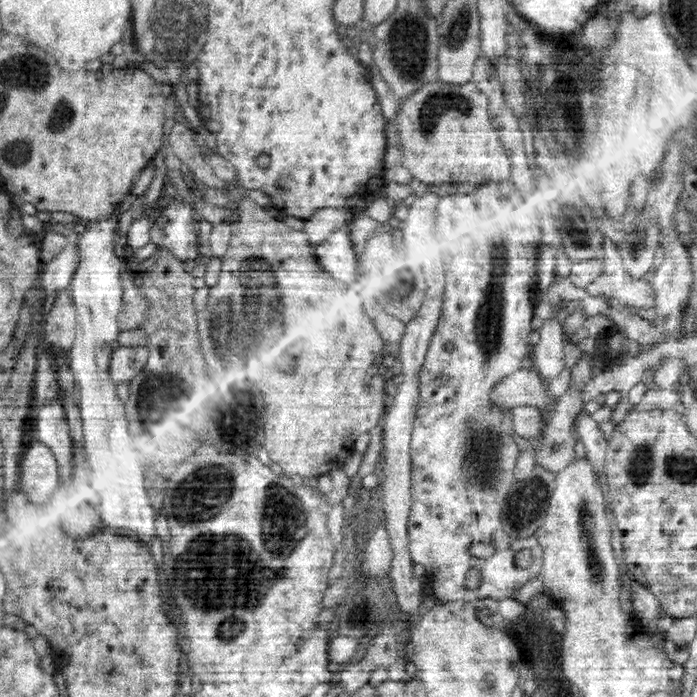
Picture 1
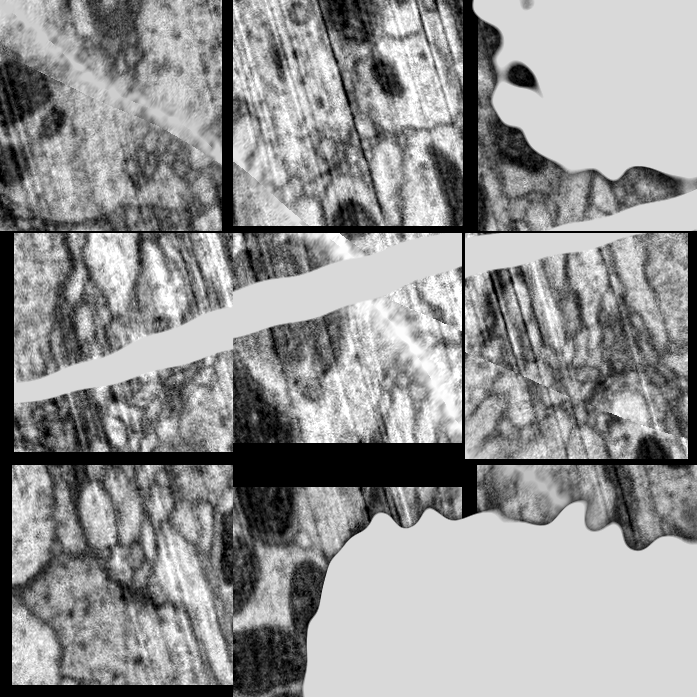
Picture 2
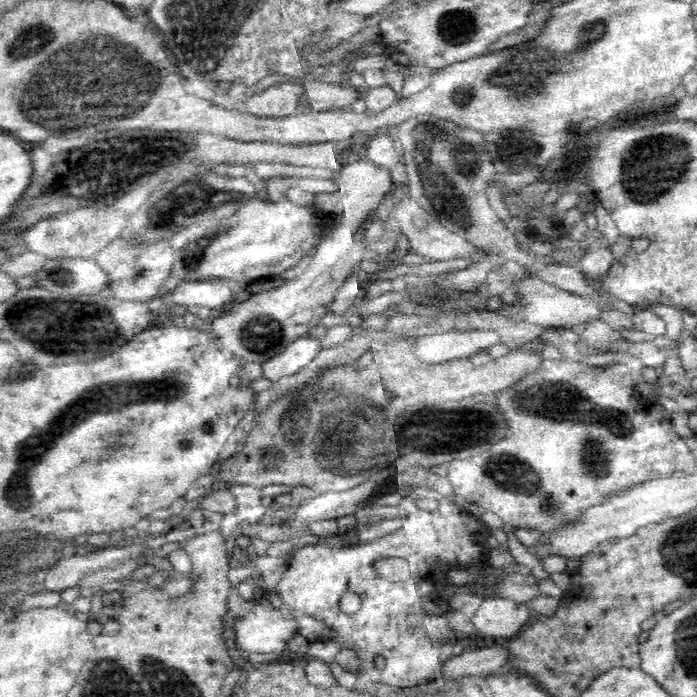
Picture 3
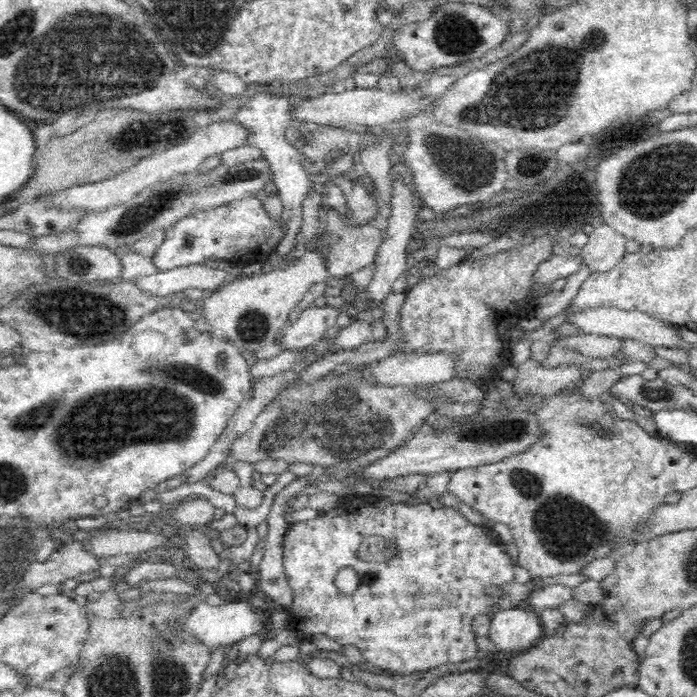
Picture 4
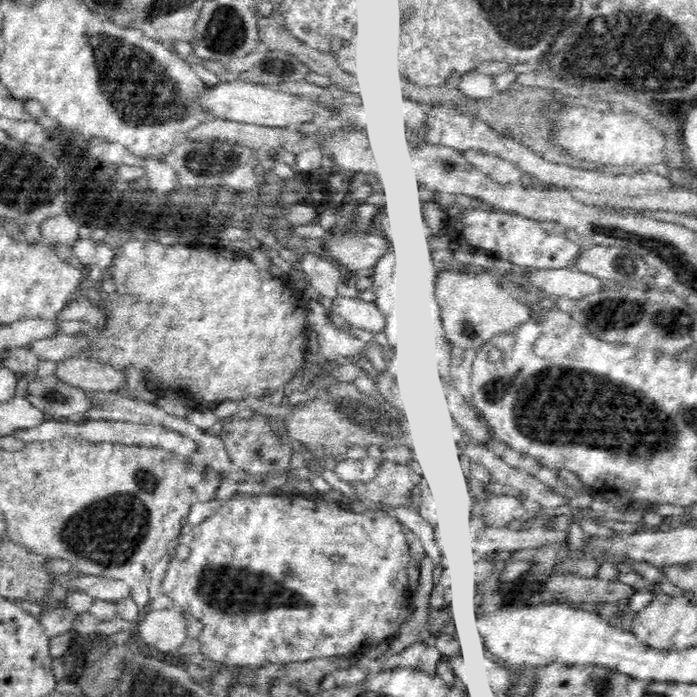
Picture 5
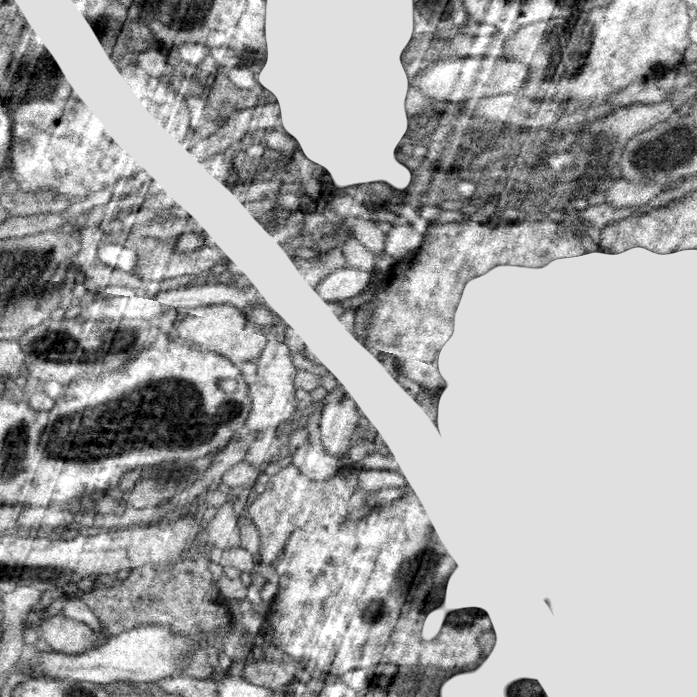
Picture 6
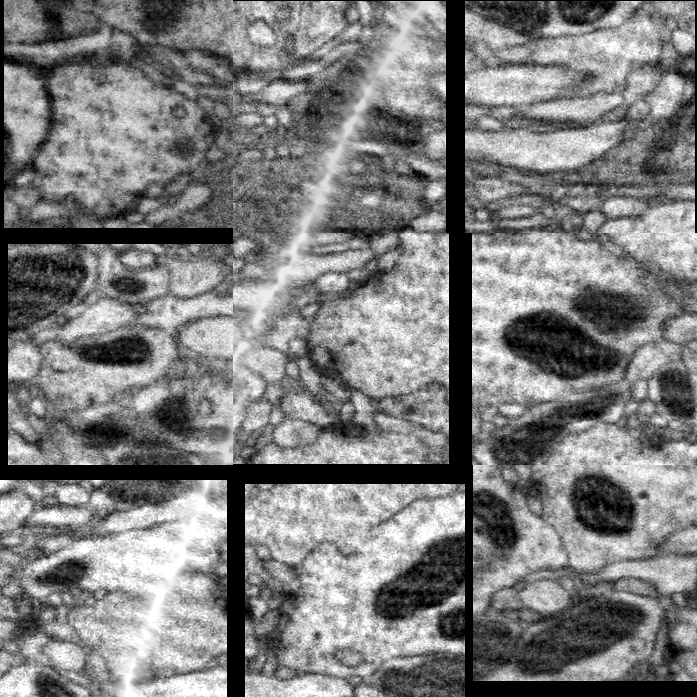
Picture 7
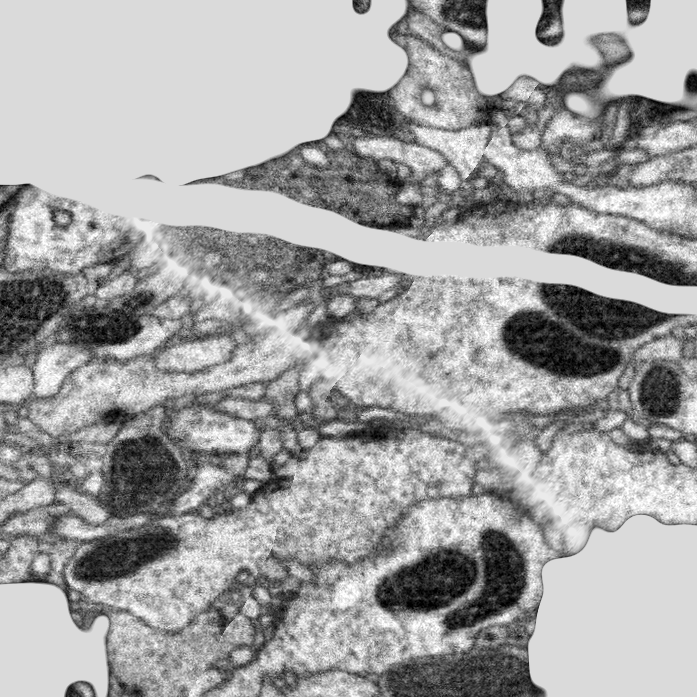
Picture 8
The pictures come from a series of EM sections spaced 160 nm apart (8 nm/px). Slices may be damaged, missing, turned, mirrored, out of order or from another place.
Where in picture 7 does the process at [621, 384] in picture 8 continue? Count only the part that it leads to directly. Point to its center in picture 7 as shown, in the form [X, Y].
[648, 358]

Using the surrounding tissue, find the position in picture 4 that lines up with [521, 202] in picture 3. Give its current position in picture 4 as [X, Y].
[525, 217]

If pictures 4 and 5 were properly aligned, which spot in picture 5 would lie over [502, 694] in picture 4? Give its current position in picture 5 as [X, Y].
[184, 696]

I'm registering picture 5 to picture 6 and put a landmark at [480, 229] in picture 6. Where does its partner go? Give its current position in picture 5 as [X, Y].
[212, 248]

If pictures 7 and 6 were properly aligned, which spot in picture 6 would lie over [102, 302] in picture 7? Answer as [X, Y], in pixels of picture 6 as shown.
[91, 302]

